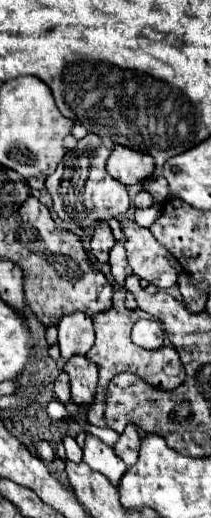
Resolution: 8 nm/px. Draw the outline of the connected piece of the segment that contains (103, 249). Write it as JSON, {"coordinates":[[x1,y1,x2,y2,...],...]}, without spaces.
{"coordinates":[[97,223,93,239,91,239,91,253,97,257,97,261,101,261,101,263,109,261,109,251,111,251,113,243,115,243,115,237,113,237,109,225]]}

